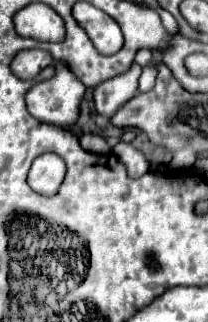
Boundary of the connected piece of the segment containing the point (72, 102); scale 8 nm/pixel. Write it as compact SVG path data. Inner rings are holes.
M55 62L55 76L35 84L27 96L27 110L31 116L47 124L71 126L79 118L79 104L85 86L73 76L65 62Z

